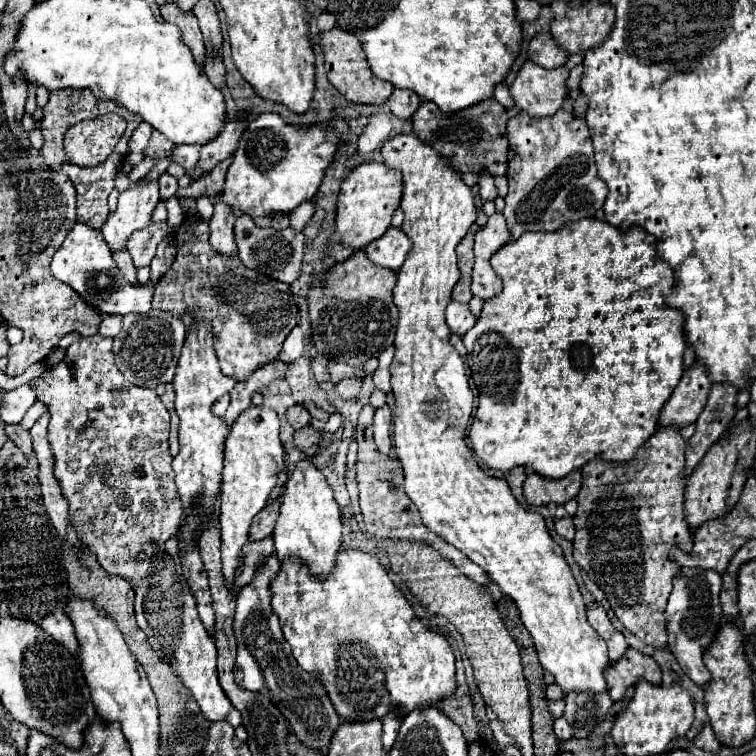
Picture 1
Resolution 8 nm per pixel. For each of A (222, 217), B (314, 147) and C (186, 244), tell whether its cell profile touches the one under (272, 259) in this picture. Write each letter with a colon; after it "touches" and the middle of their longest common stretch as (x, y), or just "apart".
A: touches (234, 236)
B: touches (247, 214)
C: touches (259, 271)

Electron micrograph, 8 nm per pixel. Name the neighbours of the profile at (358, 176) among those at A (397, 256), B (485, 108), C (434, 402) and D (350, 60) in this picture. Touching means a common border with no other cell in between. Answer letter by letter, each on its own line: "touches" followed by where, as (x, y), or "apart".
A: touches (377, 238)
B: apart
C: touches (400, 179)
D: apart

